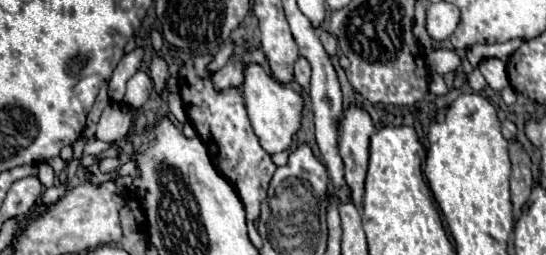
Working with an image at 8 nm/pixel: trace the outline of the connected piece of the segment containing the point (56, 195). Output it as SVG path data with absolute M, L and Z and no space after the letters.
M53 186L53 188L47 188L42 194L40 203L51 208L51 206L53 206L53 204L55 204L63 194L65 194L65 190L67 190L67 186L59 186L59 188L55 188L55 186Z

